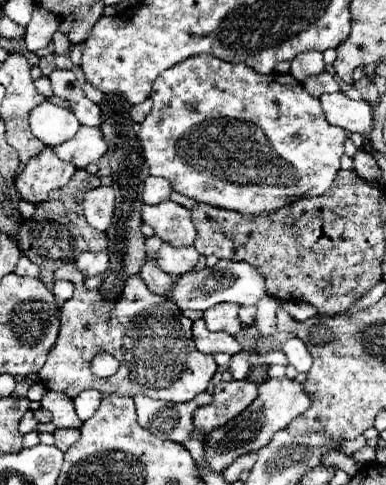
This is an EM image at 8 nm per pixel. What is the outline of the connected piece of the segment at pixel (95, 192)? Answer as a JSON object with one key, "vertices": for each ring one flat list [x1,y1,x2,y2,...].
{"vertices":[[113,187,89,189,83,197,85,219,93,229,107,229,115,211,115,191]]}

